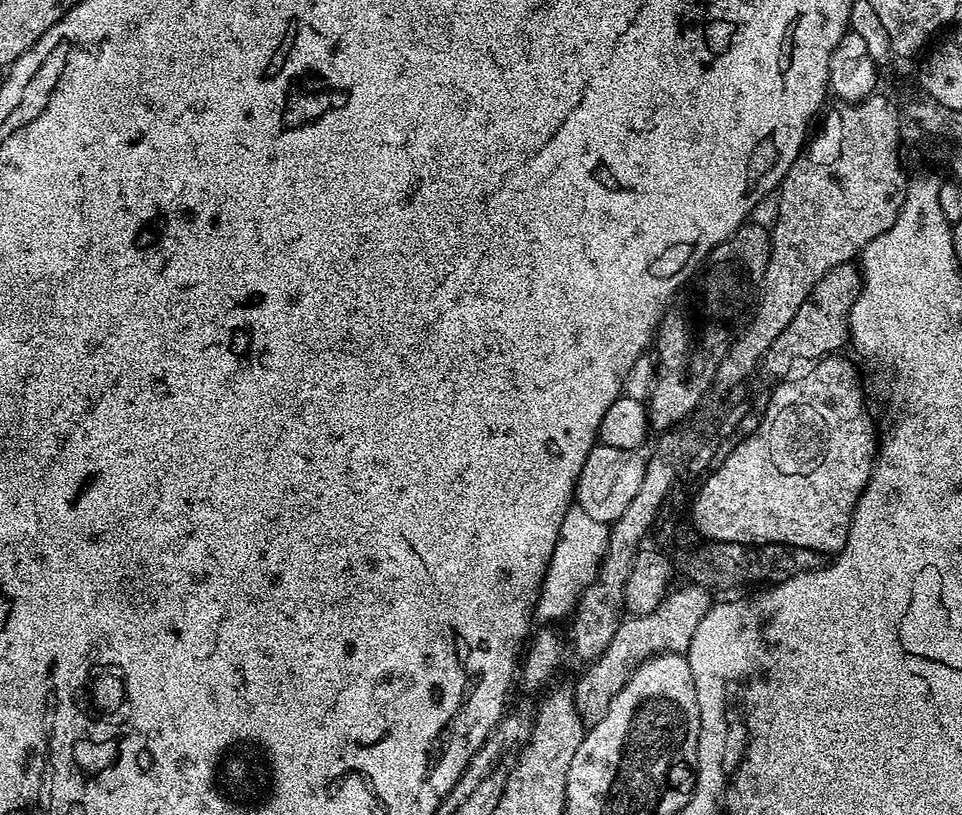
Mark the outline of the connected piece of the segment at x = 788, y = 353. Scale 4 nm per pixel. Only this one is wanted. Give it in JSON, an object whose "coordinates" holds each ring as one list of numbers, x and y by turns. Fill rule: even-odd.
{"coordinates":[[849,262,830,270,814,286,814,290,808,296,802,306,798,306,798,314,794,314,790,326,770,342,762,361,763,371,768,371,776,378,784,378,799,360,815,362,823,357,839,353,840,348,849,343,848,314,852,311,856,295,860,292,862,283,861,273,855,263]]}

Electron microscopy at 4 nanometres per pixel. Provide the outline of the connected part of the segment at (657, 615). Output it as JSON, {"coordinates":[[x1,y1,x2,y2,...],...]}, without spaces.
{"coordinates":[[690,584,678,590,673,589,664,597,662,603,650,614,627,617,623,619,610,645,596,661,587,668,572,688,576,712,582,718,585,727,592,727,601,721,609,709,613,695,625,685,628,673,649,656,661,652,687,653,691,649,691,639,698,622,705,616,714,603,714,598,702,586]]}

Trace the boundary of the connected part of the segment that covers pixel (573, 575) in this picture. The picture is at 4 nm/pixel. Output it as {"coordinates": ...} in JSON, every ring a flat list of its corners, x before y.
{"coordinates":[[579,506,568,509,540,587,540,597,536,599,534,616,537,621,556,622,552,620,560,620,563,616,564,619,571,617,584,588,590,586,600,568,600,557,608,545,608,529,609,525,590,518,590,514,586,514,586,510]]}

